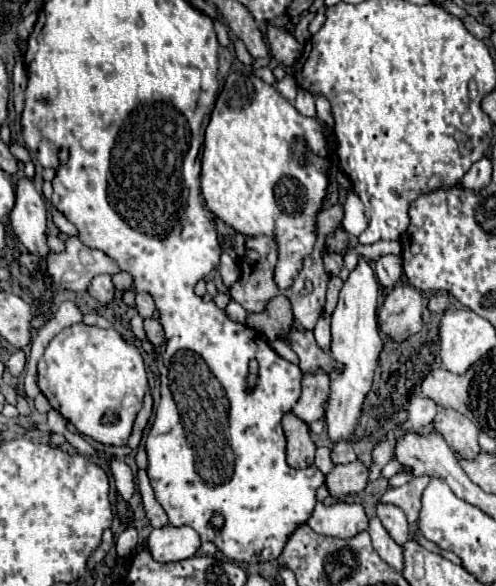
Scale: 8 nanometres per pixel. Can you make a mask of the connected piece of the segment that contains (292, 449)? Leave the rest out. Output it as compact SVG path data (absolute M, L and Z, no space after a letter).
M286 413L282 419L284 435L288 441L286 453L288 453L288 465L294 469L306 469L314 465L314 451L316 445L310 437L308 425L300 421L294 413Z

